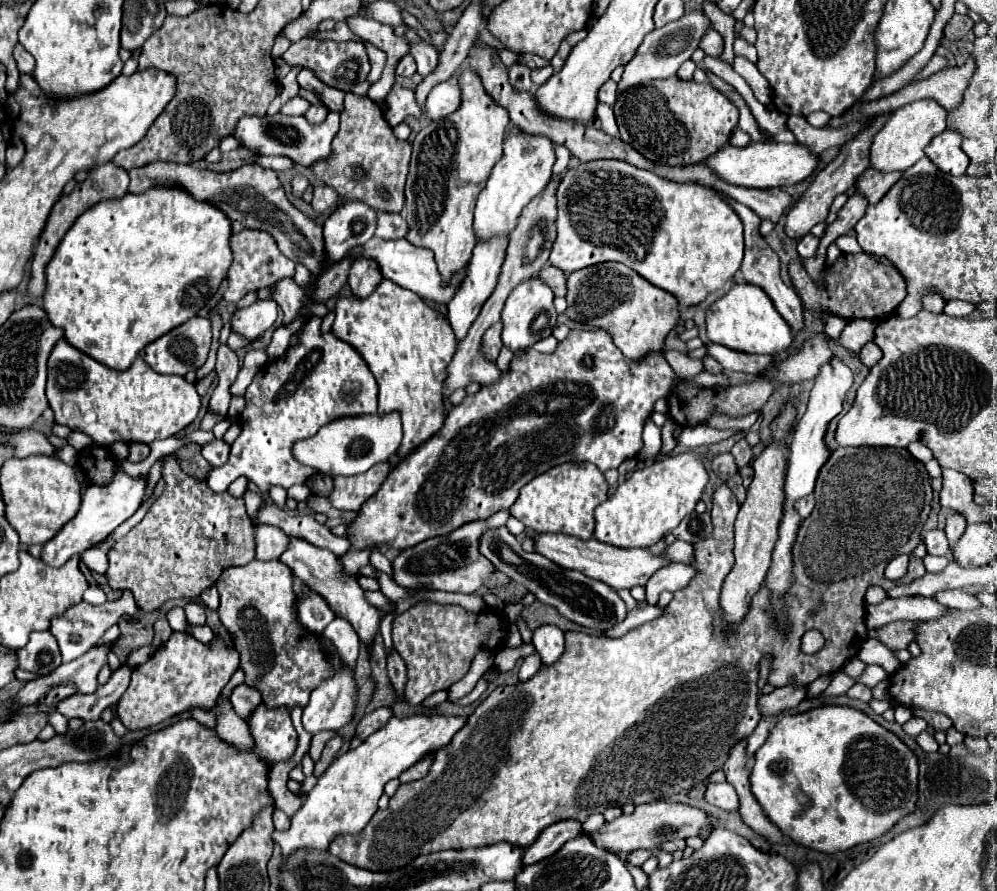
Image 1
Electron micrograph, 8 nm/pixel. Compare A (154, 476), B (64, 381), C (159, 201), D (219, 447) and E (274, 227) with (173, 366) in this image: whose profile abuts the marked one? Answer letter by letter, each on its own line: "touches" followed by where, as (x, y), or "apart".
A: apart
B: touches (159, 372)
C: touches (167, 332)
D: apart
E: apart

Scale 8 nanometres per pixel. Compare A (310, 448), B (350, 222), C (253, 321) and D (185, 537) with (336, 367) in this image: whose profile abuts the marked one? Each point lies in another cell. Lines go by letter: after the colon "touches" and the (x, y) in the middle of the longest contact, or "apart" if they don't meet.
A: touches (317, 432)
B: apart
C: apart
D: touches (212, 489)

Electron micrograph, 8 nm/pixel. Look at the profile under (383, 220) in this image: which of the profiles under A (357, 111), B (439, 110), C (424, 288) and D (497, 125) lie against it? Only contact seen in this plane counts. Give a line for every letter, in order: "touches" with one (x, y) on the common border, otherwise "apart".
A: touches (388, 212)
B: apart
C: touches (389, 238)
D: touches (405, 223)

